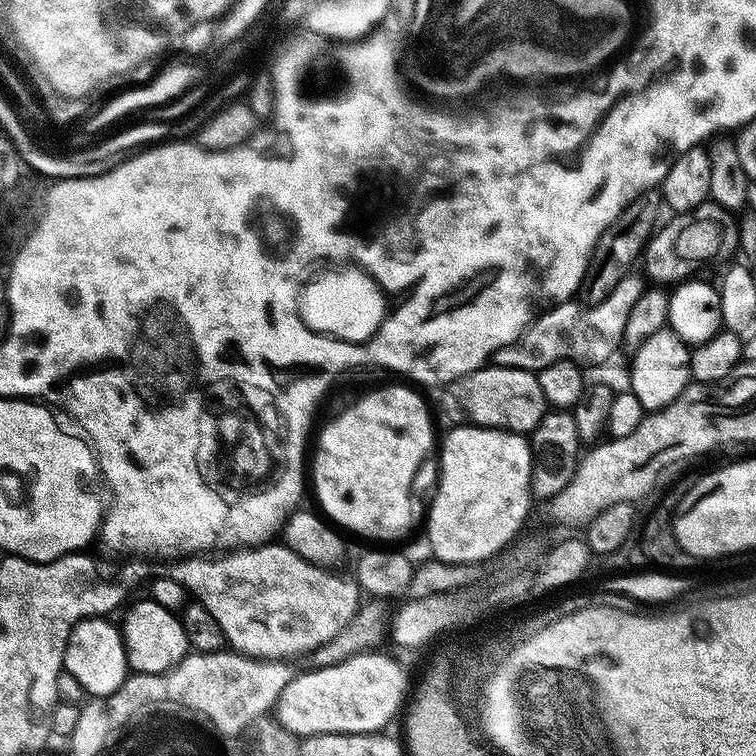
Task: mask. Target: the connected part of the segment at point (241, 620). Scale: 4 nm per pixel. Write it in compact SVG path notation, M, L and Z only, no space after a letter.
M253 546L251 548L241 548L239 551L231 551L230 553L221 555L222 558L202 558L203 555L197 554L189 557L179 557L169 570L166 570L166 576L174 582L182 585L184 590L195 598L197 603L206 607L211 615L214 616L214 620L218 622L218 626L222 627L225 641L241 655L252 656L256 659L264 660L290 660L292 656L298 656L308 652L313 653L320 645L324 645L326 642L332 640L341 632L342 629L347 627L349 621L360 609L362 600L360 600L360 589L355 579L348 577L346 579L332 574L332 570L319 564L311 564L308 560L301 558L298 554L294 554L290 549L281 547L280 553L277 556L260 556L259 547Z

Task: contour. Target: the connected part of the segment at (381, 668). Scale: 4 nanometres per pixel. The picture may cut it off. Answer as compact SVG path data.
M367 650L357 656L346 658L334 666L325 668L313 667L312 672L293 675L291 682L282 690L280 699L274 709L275 719L280 721L286 730L293 732L298 738L318 735L338 735L340 733L379 733L396 715L401 715L405 707L404 695L409 695L408 676L404 668L392 656L384 652Z

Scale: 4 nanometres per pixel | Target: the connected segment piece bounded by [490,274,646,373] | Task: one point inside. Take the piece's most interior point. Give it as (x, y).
(565, 331)

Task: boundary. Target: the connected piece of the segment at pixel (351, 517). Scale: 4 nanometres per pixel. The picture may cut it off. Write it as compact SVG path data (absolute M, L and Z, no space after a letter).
M392 384L389 388L376 388L373 392L365 394L361 400L356 400L345 412L340 412L324 429L320 432L320 437L316 440L316 457L310 460L310 484L316 487L316 500L320 503L319 511L333 525L341 529L349 528L352 532L357 532L360 536L369 536L372 540L396 540L399 536L404 536L412 528L412 483L416 480L416 475L420 472L420 467L424 464L424 459L428 456L428 451L432 448L432 416L428 413L428 408L424 405L424 400L415 392L417 389L403 388L400 384Z

